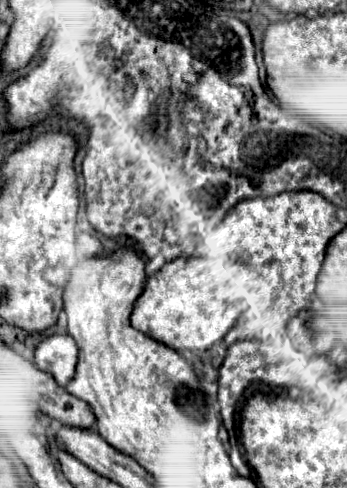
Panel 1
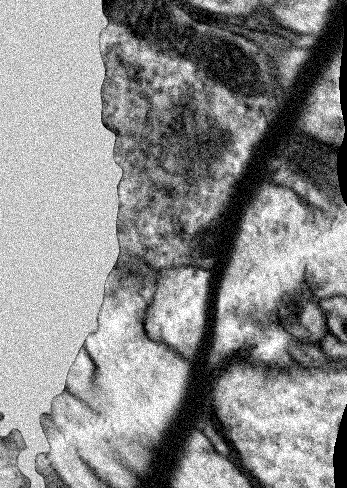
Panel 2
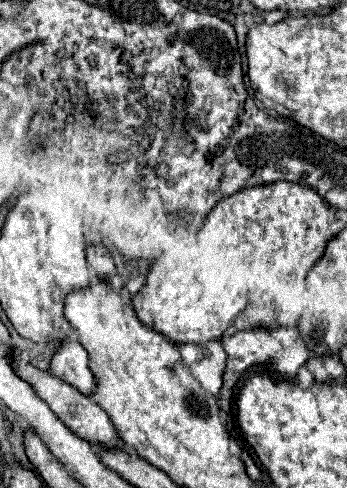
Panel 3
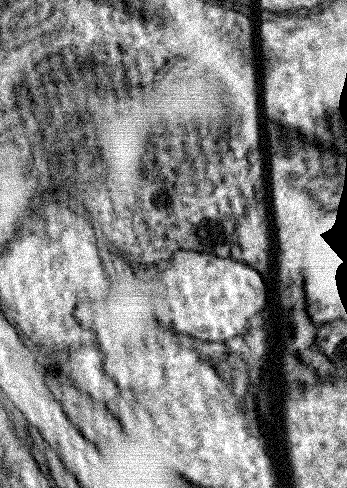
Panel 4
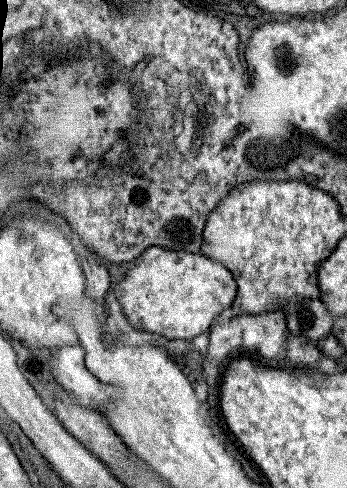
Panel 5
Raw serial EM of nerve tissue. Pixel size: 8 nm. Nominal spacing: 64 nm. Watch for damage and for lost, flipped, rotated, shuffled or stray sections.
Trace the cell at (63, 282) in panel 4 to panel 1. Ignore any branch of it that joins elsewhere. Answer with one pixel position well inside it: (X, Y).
(26, 253)

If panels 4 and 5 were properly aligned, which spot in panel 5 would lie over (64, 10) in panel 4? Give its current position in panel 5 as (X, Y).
(46, 6)

